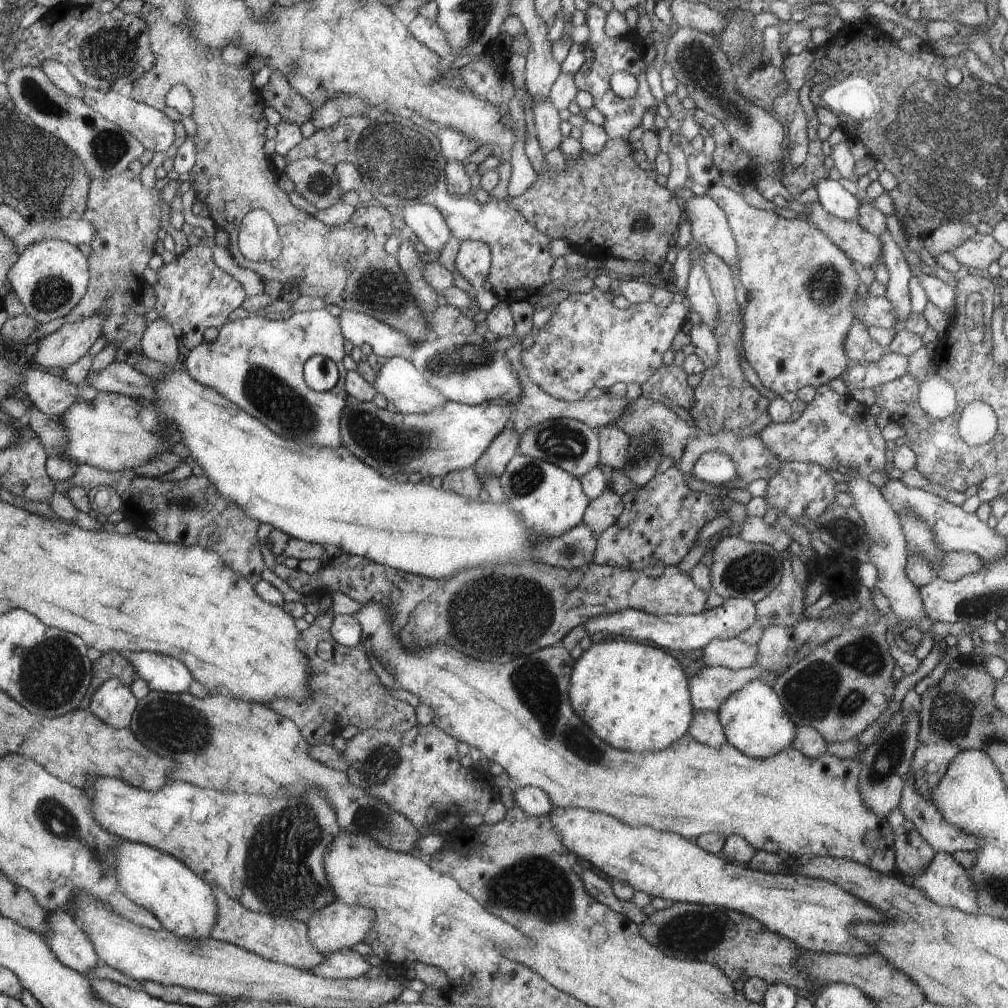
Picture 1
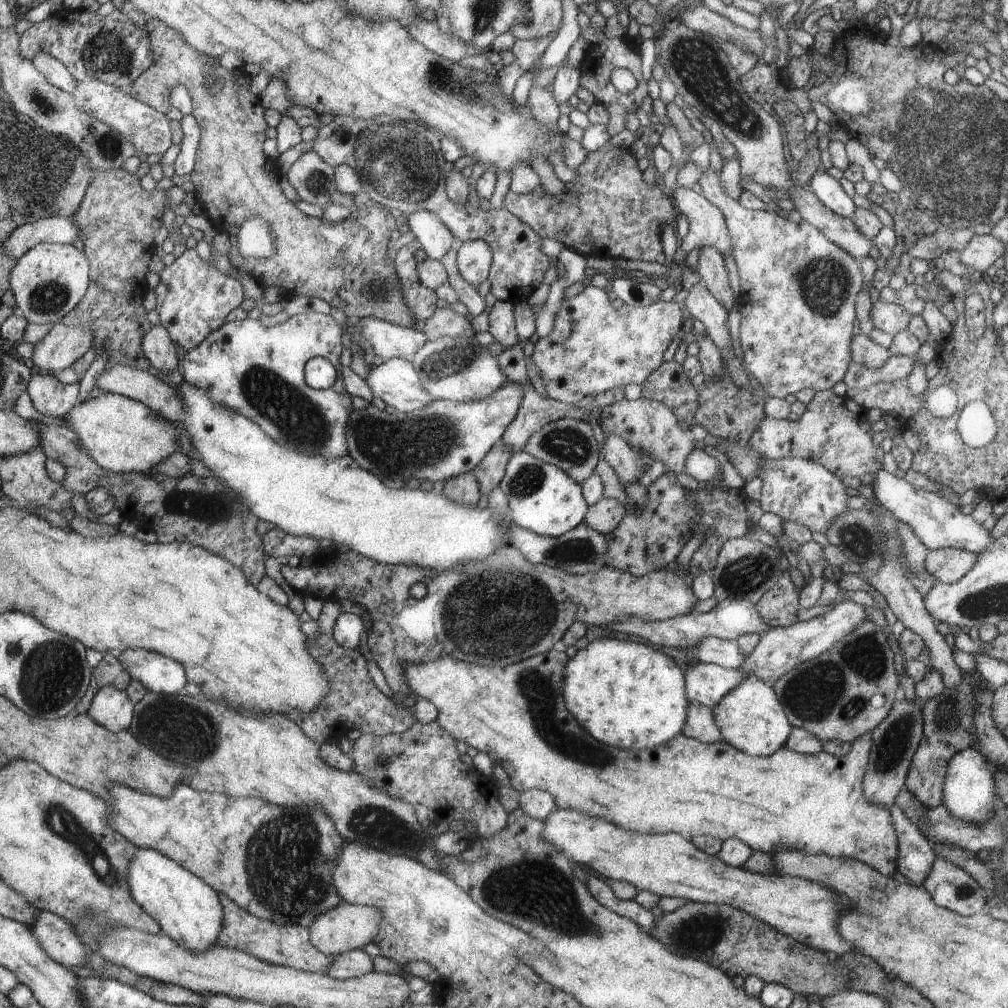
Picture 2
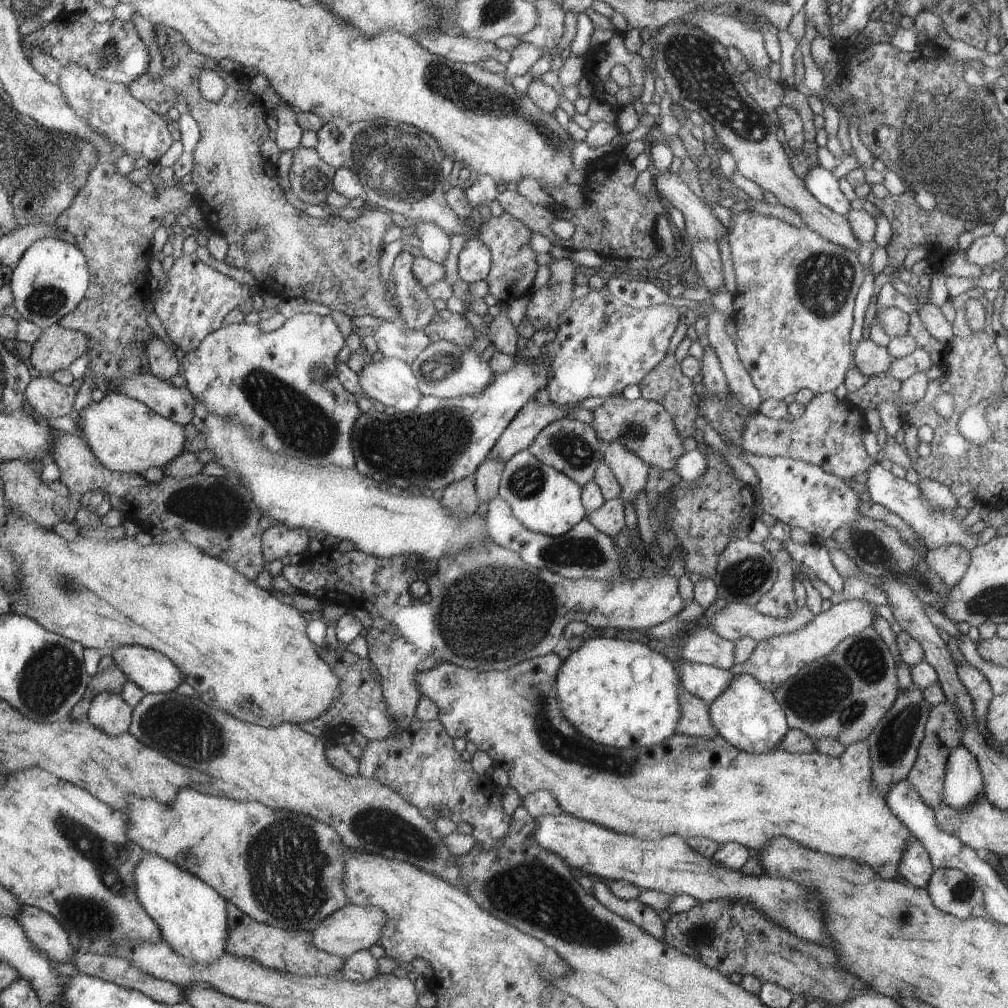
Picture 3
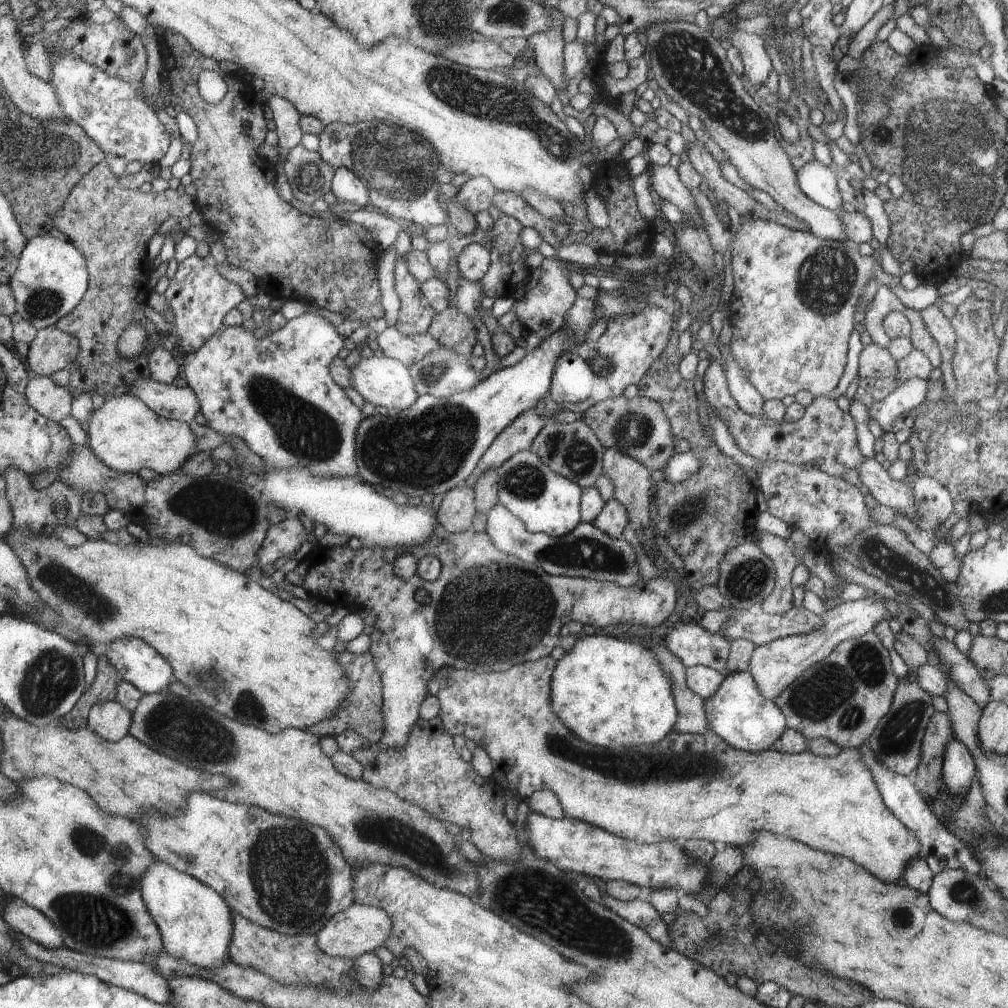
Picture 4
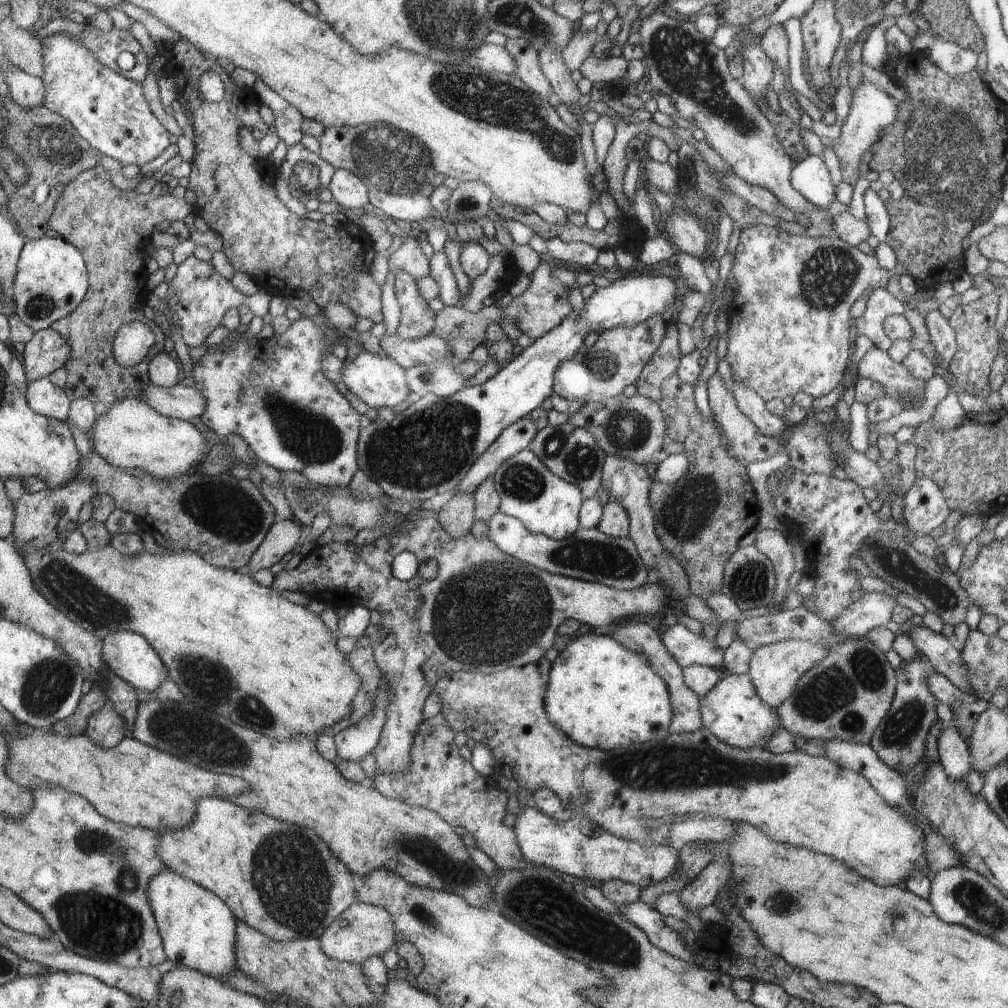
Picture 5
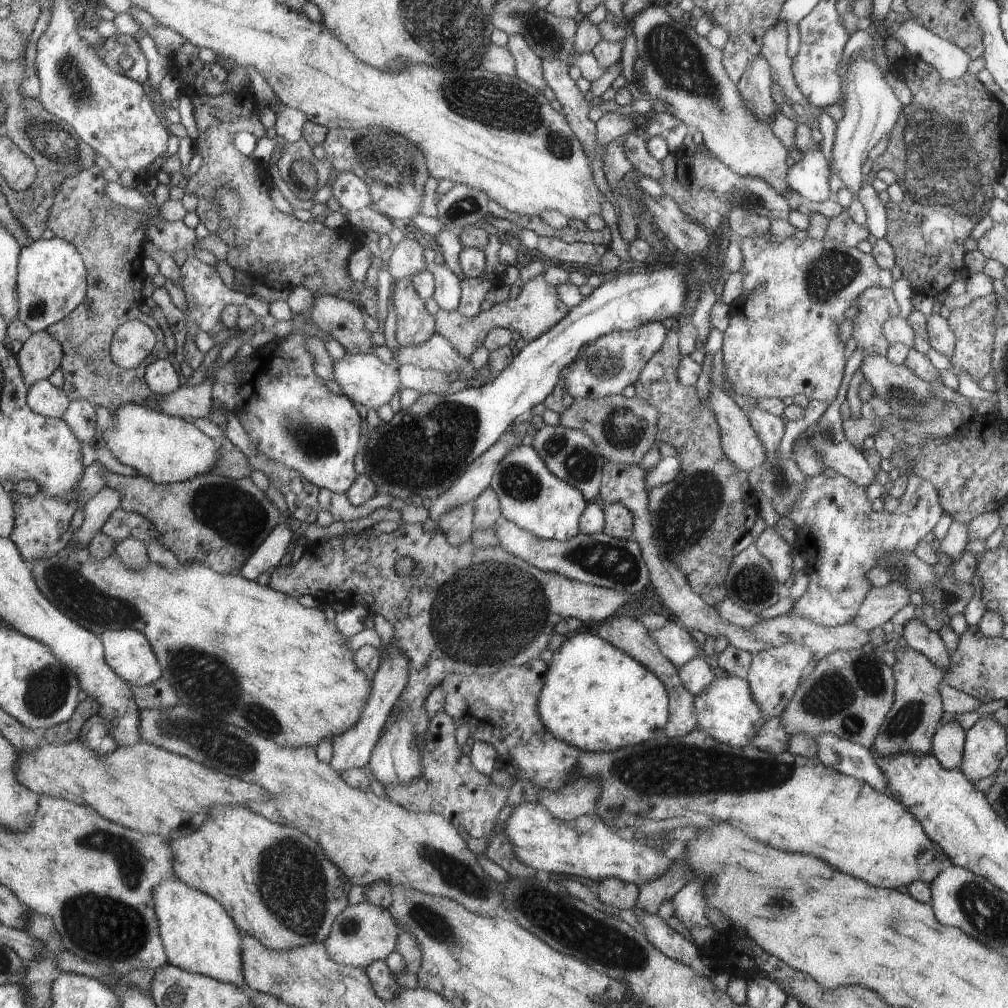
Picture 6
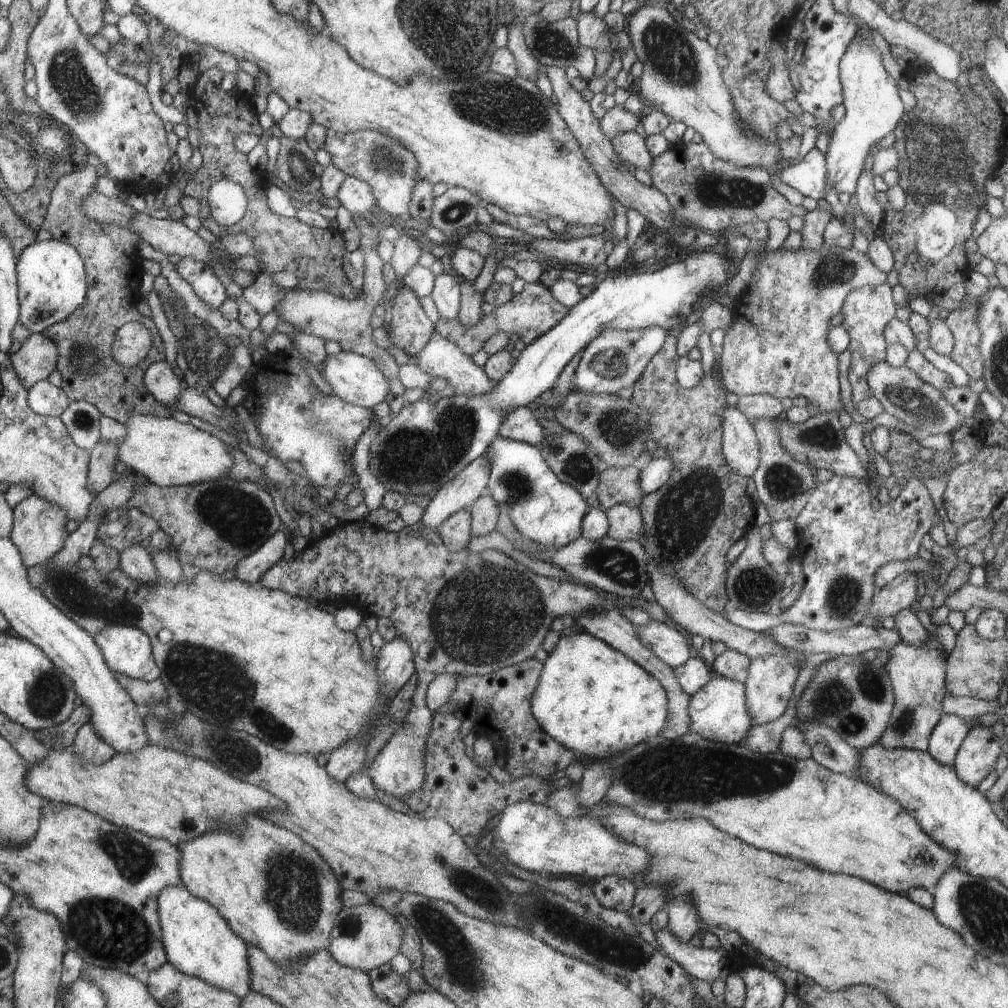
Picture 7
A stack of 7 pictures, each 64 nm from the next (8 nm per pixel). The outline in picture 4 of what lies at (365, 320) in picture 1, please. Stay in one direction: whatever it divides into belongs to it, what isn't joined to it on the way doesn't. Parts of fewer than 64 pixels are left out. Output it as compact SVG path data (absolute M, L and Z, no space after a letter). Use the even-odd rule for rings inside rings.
M395 326L387 327L378 336L377 342L384 356L396 359L410 368L415 362L421 361L427 354L439 347L439 342L428 333L408 336L402 334Z

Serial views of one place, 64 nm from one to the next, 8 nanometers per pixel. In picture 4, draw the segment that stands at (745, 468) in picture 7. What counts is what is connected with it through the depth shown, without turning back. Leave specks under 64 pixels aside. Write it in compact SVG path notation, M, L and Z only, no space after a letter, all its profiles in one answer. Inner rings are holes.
M712 358L705 371L704 396L719 418L726 424L738 448L760 461L786 461L806 468L820 469L835 477L840 477L844 470L858 468L862 456L856 440L856 425L850 413L839 409L836 400L823 396L815 397L810 406L805 408L805 415L799 421L780 421L759 419L747 415L738 408L729 391L726 373Z

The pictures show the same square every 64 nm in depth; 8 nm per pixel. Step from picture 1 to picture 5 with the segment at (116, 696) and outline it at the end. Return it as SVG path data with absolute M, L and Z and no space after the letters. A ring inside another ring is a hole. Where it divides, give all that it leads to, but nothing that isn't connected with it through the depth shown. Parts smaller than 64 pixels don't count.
M108 701L100 710L93 712L83 734L92 738L102 748L114 748L130 729L125 720L114 710L113 704Z

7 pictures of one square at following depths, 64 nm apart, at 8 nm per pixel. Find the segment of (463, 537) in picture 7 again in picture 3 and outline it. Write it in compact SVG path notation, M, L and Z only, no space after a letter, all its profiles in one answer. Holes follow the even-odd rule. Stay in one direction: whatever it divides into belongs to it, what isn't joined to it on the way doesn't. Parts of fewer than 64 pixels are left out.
M470 475L465 479L457 480L456 483L449 484L443 490L441 504L458 516L474 515L479 504L474 479L475 477Z

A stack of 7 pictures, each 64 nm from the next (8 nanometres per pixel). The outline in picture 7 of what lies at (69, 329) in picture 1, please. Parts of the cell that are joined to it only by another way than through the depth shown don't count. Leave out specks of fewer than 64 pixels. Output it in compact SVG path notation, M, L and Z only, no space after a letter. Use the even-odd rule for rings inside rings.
M32 333L12 355L19 379L27 389L56 370L58 357L56 345L42 333Z

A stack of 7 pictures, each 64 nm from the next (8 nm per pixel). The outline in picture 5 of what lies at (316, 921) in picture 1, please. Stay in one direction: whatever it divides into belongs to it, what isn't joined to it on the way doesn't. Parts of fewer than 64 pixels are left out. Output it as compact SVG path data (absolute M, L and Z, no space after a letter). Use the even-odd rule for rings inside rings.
M356 901L321 934L321 947L329 958L361 966L372 957L381 957L387 950L395 950L397 942L393 915L385 908Z

